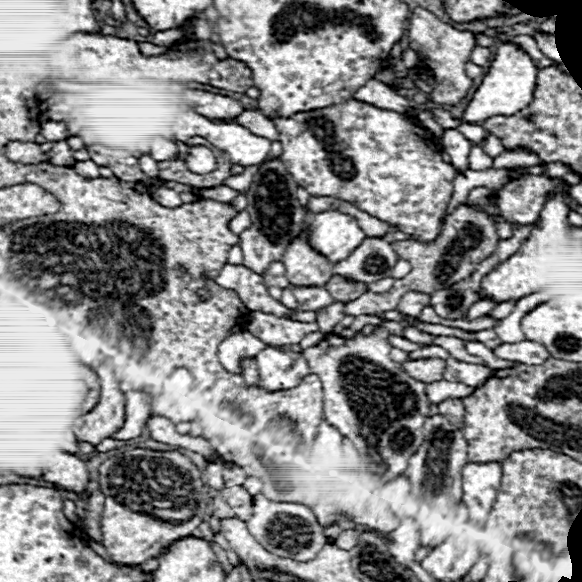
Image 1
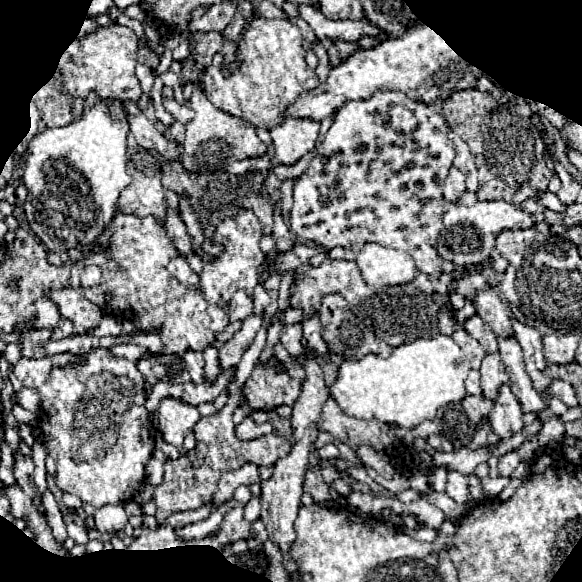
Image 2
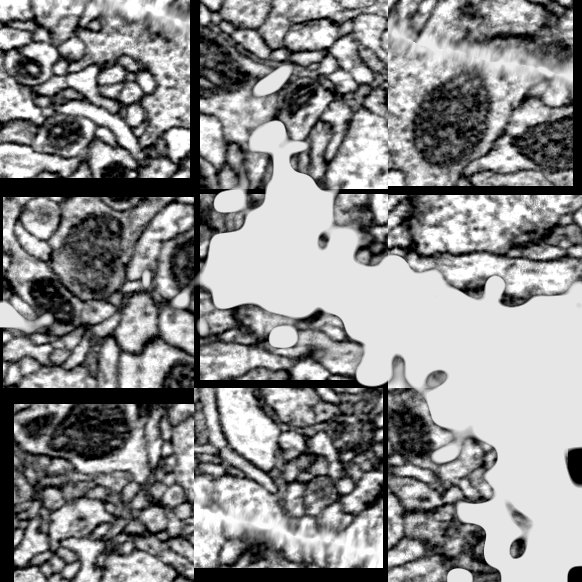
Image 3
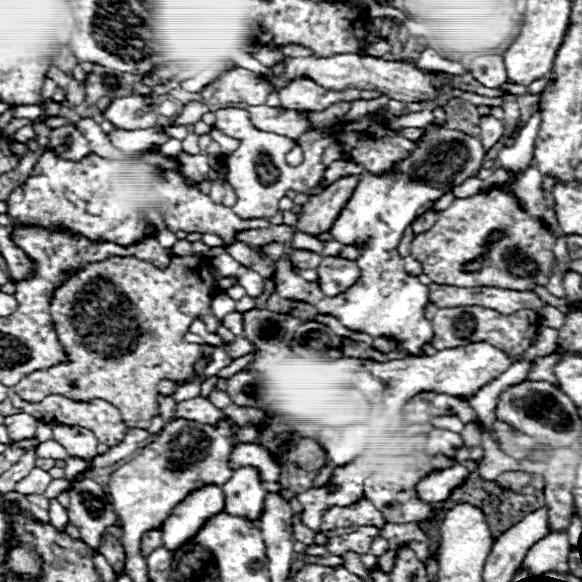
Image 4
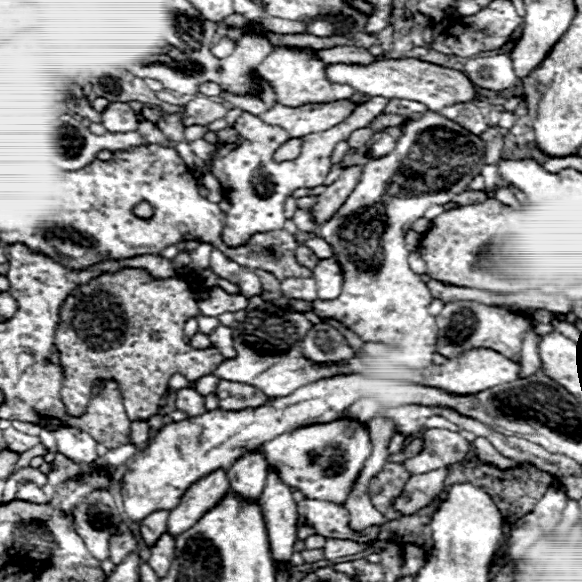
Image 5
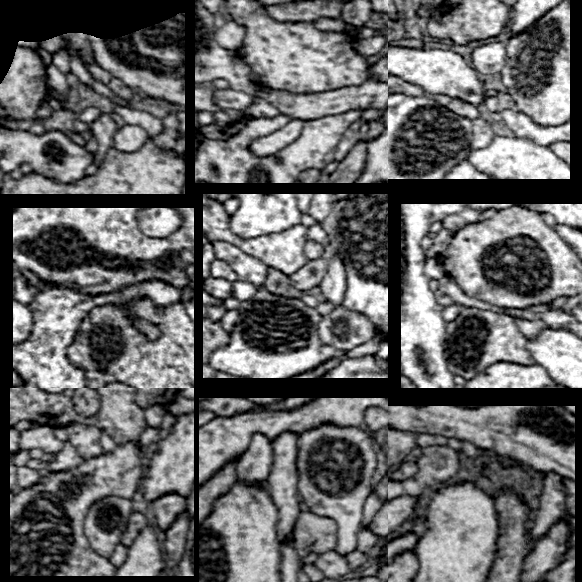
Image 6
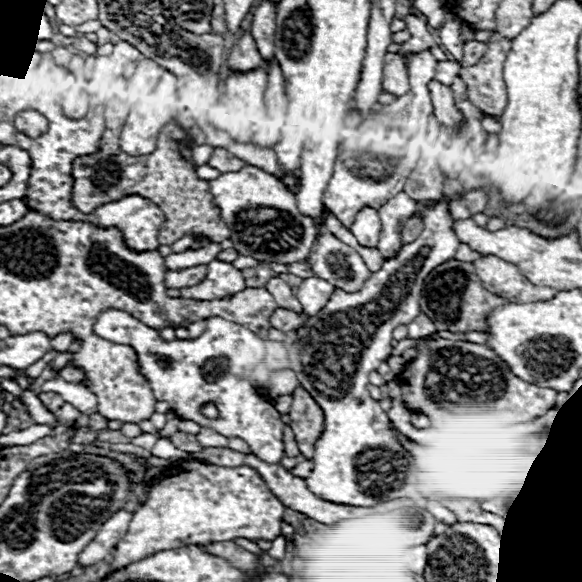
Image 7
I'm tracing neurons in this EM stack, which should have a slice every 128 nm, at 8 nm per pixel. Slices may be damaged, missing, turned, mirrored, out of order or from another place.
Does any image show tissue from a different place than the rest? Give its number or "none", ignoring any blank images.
2

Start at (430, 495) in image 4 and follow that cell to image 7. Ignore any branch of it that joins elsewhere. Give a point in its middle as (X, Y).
(447, 112)

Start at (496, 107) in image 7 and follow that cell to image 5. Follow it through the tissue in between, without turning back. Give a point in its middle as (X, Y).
(413, 556)

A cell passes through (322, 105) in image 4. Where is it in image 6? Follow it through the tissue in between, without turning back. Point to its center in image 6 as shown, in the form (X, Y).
(297, 58)

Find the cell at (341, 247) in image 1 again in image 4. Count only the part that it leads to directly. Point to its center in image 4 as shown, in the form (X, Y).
(387, 302)

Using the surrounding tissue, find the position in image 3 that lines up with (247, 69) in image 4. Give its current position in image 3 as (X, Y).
(536, 266)

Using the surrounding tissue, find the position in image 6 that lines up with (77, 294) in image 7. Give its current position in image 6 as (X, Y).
(113, 235)

